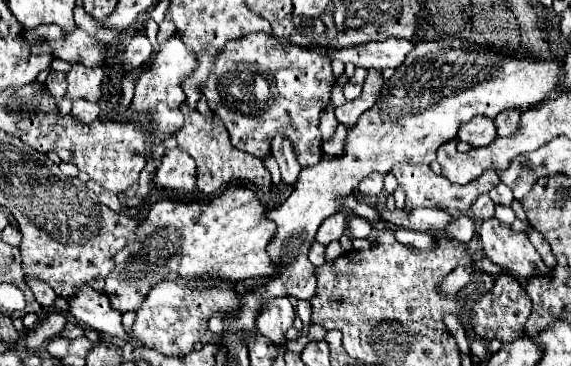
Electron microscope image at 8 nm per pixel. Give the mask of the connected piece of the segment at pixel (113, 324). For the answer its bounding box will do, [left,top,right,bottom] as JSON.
[69,285,131,341]

